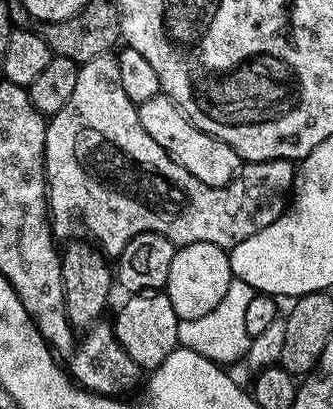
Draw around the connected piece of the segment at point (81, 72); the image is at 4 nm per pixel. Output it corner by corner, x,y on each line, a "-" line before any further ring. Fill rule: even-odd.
113,53
101,54
96,56
96,60
88,60
79,65
76,89
72,91
68,104
64,104
64,108
60,108
60,112
52,115
46,123
44,164
46,165
46,200
50,208
50,224
55,239
70,238
74,234
74,226
83,226
86,229
87,236
94,238
93,245
106,256
122,254
124,244
128,244
128,240
132,240
132,236
136,236
140,232
156,232
168,240
172,240
175,247
187,246
193,242
207,242
223,248
240,244
240,240
248,240
248,236
256,236
256,232
268,228
268,224
272,224
283,214
294,189
296,177
295,163
289,158
277,158
267,162
245,163
242,169
238,171
238,175
227,186
204,184
189,165
172,160
172,156
168,156
168,152
164,152
164,148
160,144
156,144
156,140
152,140
152,136
148,136
148,132
144,132
144,124
140,124
136,103
128,100
128,96
124,96
124,87
120,84
120,64

